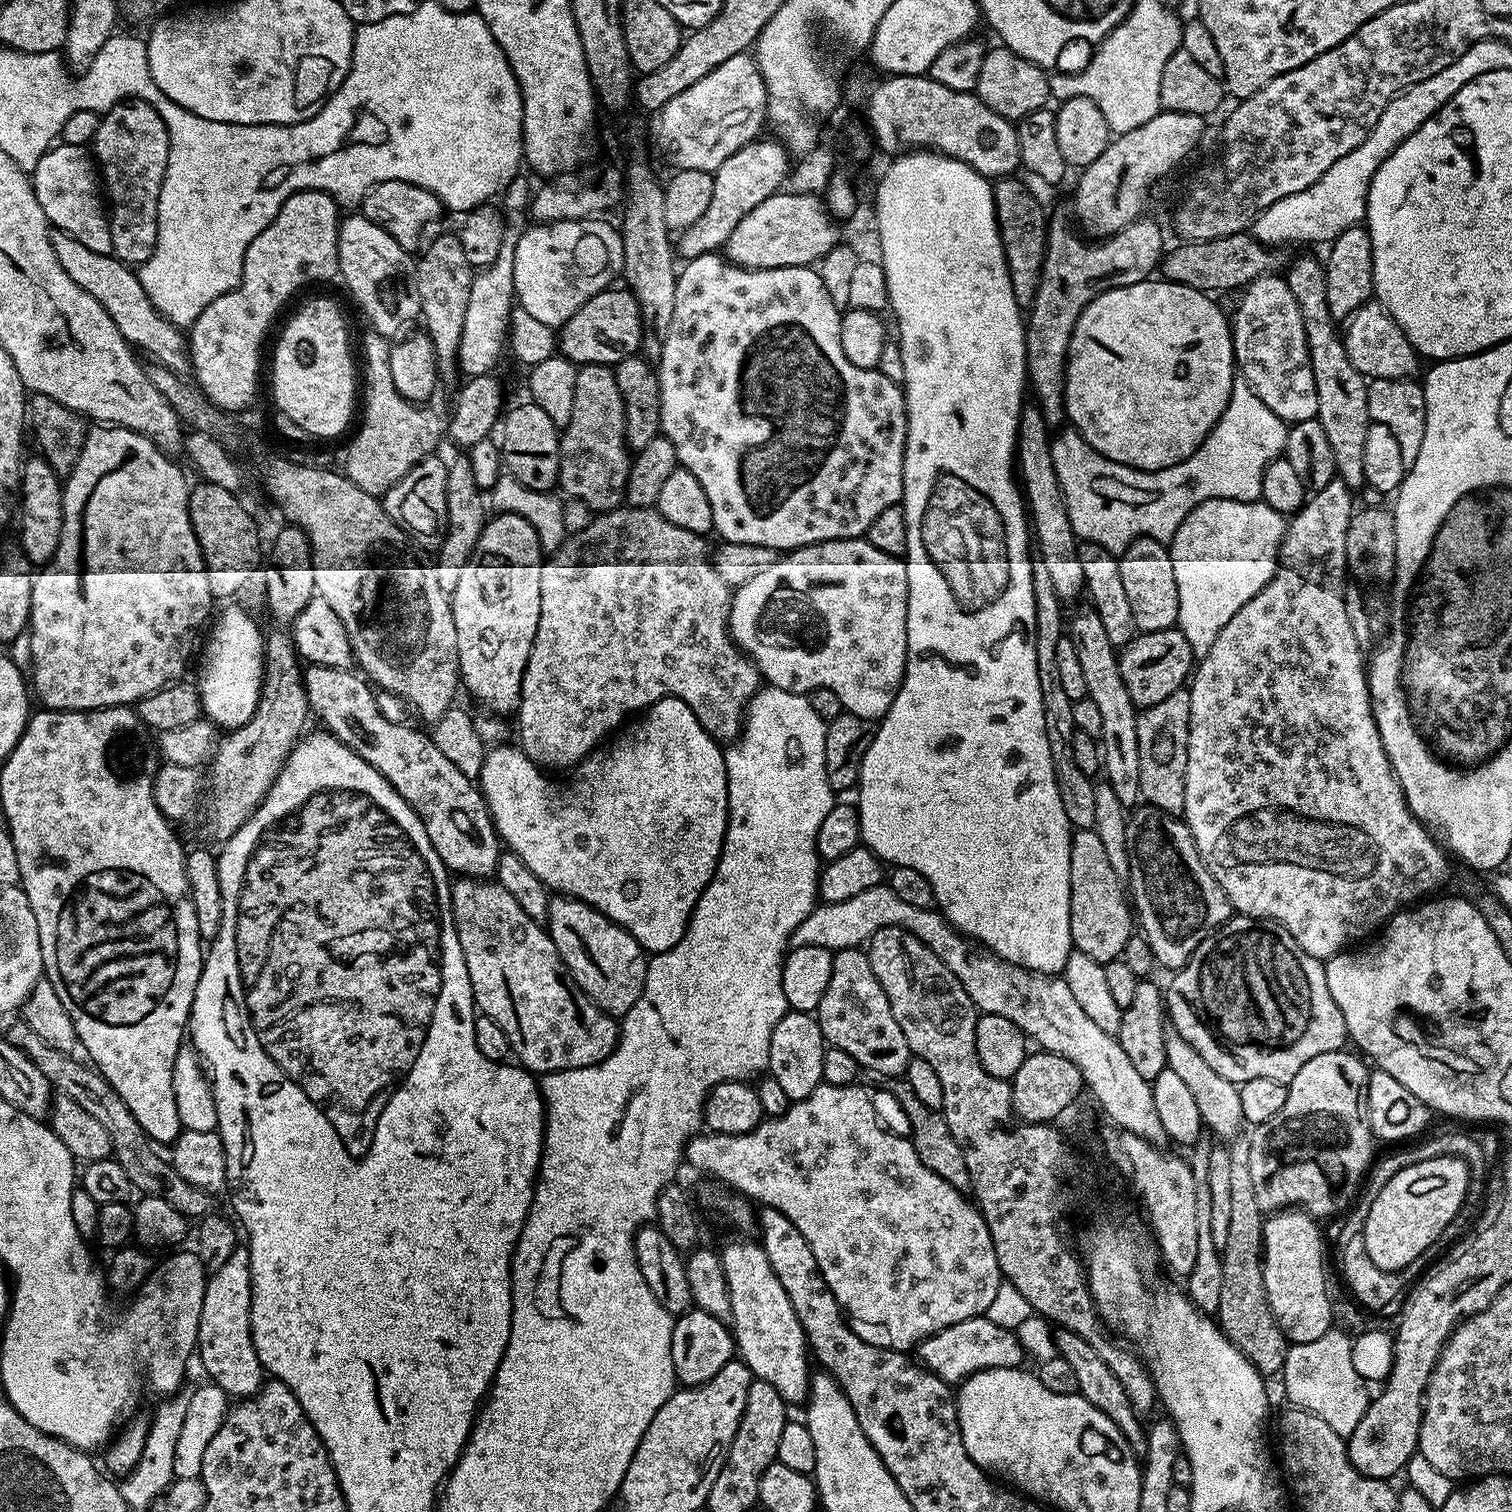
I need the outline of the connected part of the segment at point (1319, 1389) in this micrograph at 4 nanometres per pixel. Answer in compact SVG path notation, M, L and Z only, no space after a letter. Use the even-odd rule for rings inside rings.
M1333 1330L1314 1342L1292 1344L1282 1369L1287 1403L1315 1412L1330 1422L1330 1430L1334 1430L1334 1434L1345 1438L1354 1434L1354 1426L1362 1422L1362 1414L1366 1414L1370 1403L1369 1385L1360 1377L1358 1370L1354 1370L1352 1342L1353 1337Z

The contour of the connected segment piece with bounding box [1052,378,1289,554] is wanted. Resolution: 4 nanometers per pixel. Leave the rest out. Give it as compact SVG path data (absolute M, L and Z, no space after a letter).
M1243 378L1235 381L1232 401L1200 449L1178 466L1170 466L1166 470L1143 472L1114 462L1098 454L1098 450L1087 444L1075 428L1061 427L1052 442L1052 457L1074 534L1081 541L1102 546L1110 553L1123 554L1139 536L1149 536L1161 542L1171 541L1178 526L1182 526L1186 514L1207 500L1260 500L1264 472L1270 462L1281 459L1288 429L1289 425L1278 418L1278 414L1274 414L1274 410L1270 410L1270 406L1266 406L1258 394L1254 394L1252 387Z

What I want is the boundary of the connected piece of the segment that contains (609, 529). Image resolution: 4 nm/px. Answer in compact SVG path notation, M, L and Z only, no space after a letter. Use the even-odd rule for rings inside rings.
M621 506L597 515L590 522L590 526L586 526L586 530L569 535L560 549L551 553L550 558L545 559L542 570L542 610L538 618L538 634L534 634L530 658L526 662L526 674L522 678L518 709L518 717L520 716L518 744L535 764L539 764L545 770L575 769L584 757L592 755L599 745L596 743L603 736L611 737L621 727L619 724L631 712L643 713L667 696L686 702L686 706L694 710L698 722L702 722L702 726L711 734L713 740L732 742L739 737L744 727L748 704L762 687L762 677L759 669L756 668L756 663L736 645L732 640L731 632L728 631L728 615L732 612L734 592L723 581L722 574L718 574L713 557L710 555L710 548L708 552L708 542L705 537L694 534L690 530L682 530L682 526L674 526L674 522L666 522L666 518L662 518L662 514L657 512L655 507Z

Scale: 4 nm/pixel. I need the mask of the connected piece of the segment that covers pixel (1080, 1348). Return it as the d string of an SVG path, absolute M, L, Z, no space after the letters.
M1060 1328L1057 1333L1055 1351L1062 1358L1066 1358L1066 1362L1074 1370L1074 1375L1078 1378L1078 1394L1082 1398L1086 1398L1086 1402L1090 1402L1090 1406L1102 1410L1102 1414L1106 1414L1106 1418L1110 1418L1110 1422L1114 1422L1114 1426L1118 1426L1118 1430L1122 1430L1122 1434L1133 1452L1143 1454L1147 1450L1146 1424L1140 1421L1143 1420L1141 1413L1134 1410L1130 1398L1126 1398L1126 1390L1122 1386L1122 1382L1118 1382L1118 1378L1114 1378L1110 1366L1106 1366L1106 1362L1102 1362L1102 1358L1098 1358L1094 1346L1090 1346L1090 1342L1086 1342L1086 1338L1078 1338L1078 1334L1065 1328Z

